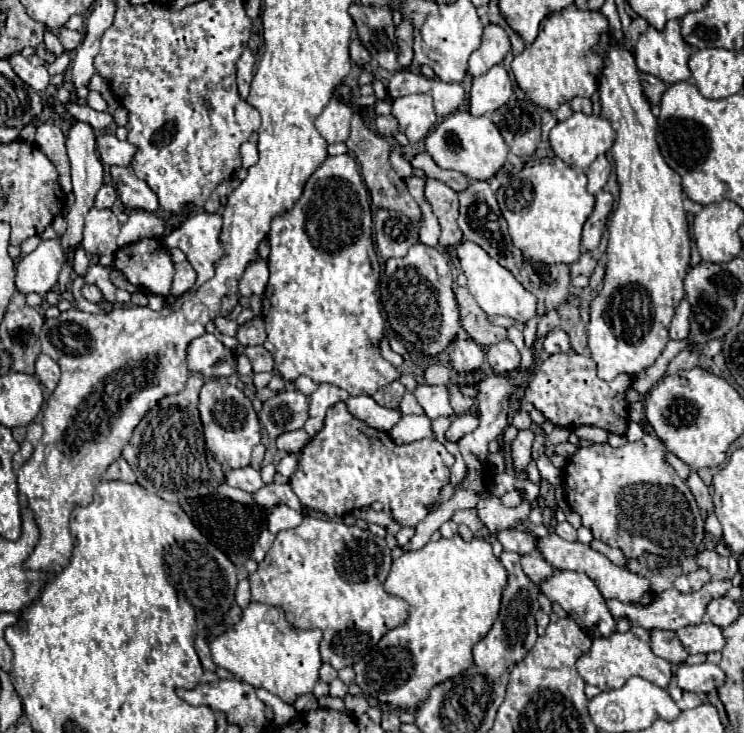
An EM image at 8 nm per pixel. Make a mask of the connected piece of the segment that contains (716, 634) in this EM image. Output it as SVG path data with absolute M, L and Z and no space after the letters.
M702 621L698 625L682 627L682 629L676 631L676 635L690 655L720 651L726 643L722 629L716 627L712 621Z

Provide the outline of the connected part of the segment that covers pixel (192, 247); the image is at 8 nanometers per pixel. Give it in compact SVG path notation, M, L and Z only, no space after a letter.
M196 213L164 239L164 245L168 249L178 247L180 251L184 251L190 265L196 269L198 279L192 291L214 277L218 259L226 255L220 243L220 233L222 217L218 213Z

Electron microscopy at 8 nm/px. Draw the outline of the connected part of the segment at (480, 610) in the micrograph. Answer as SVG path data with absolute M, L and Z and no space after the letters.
M454 535L452 539L442 537L440 541L430 541L424 547L406 551L402 557L394 559L384 589L390 595L402 597L410 605L410 615L404 625L388 631L380 643L354 665L356 683L362 693L396 707L416 707L428 699L428 691L434 685L466 671L472 665L472 647L490 631L498 617L506 579L508 571L502 567L500 559L494 557L490 541L478 537L472 541L464 541L460 535Z

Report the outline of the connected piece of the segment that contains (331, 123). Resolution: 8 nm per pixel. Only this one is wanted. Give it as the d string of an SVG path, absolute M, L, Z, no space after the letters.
M334 95L328 103L328 107L322 111L322 115L316 119L316 129L324 137L328 145L342 143L350 135L350 117L352 109Z

